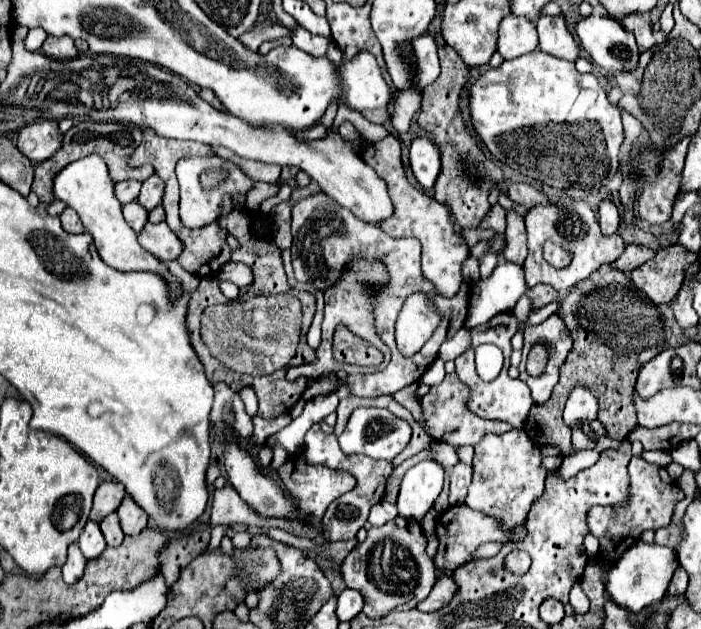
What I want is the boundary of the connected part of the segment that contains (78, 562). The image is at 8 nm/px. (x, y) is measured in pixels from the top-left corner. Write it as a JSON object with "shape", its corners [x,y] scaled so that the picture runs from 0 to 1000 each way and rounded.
{"shape":[[[103,863],[97,870],[97,889],[94,895],[88,898],[88,914],[91,914],[91,924],[94,927],[108,927],[114,921],[114,914],[120,911],[120,901],[123,901],[123,886],[117,882],[114,870],[108,863]]]}

